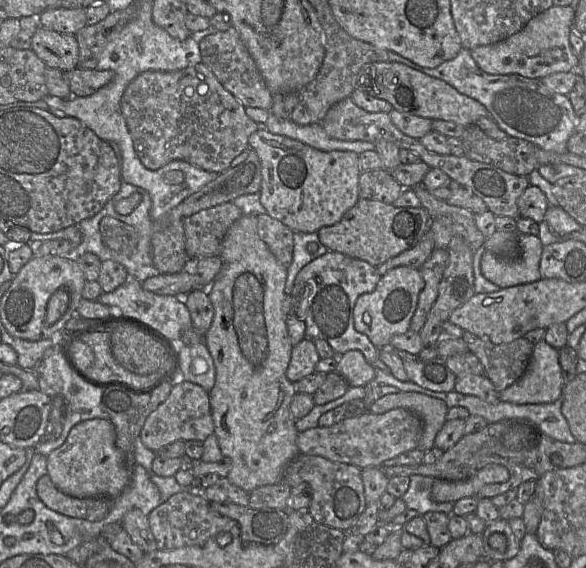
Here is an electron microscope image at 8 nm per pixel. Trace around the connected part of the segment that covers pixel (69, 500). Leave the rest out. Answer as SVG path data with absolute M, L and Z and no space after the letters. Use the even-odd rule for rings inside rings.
M48 475L37 482L37 495L51 510L72 518L98 522L104 519L115 503L115 498L99 496L76 498L61 492Z

